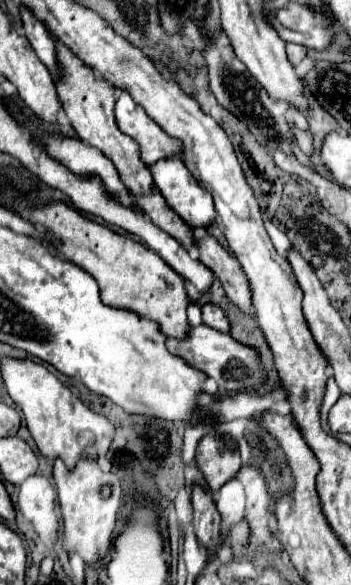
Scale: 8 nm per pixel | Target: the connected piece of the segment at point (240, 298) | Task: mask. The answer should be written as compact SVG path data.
M205 234L199 242L197 242L197 256L203 264L207 264L213 274L221 280L225 294L231 302L235 302L235 306L241 308L243 314L247 316L255 316L253 308L251 308L251 288L249 288L249 280L241 268L241 264L237 262L237 258L233 254L229 254L213 236Z

